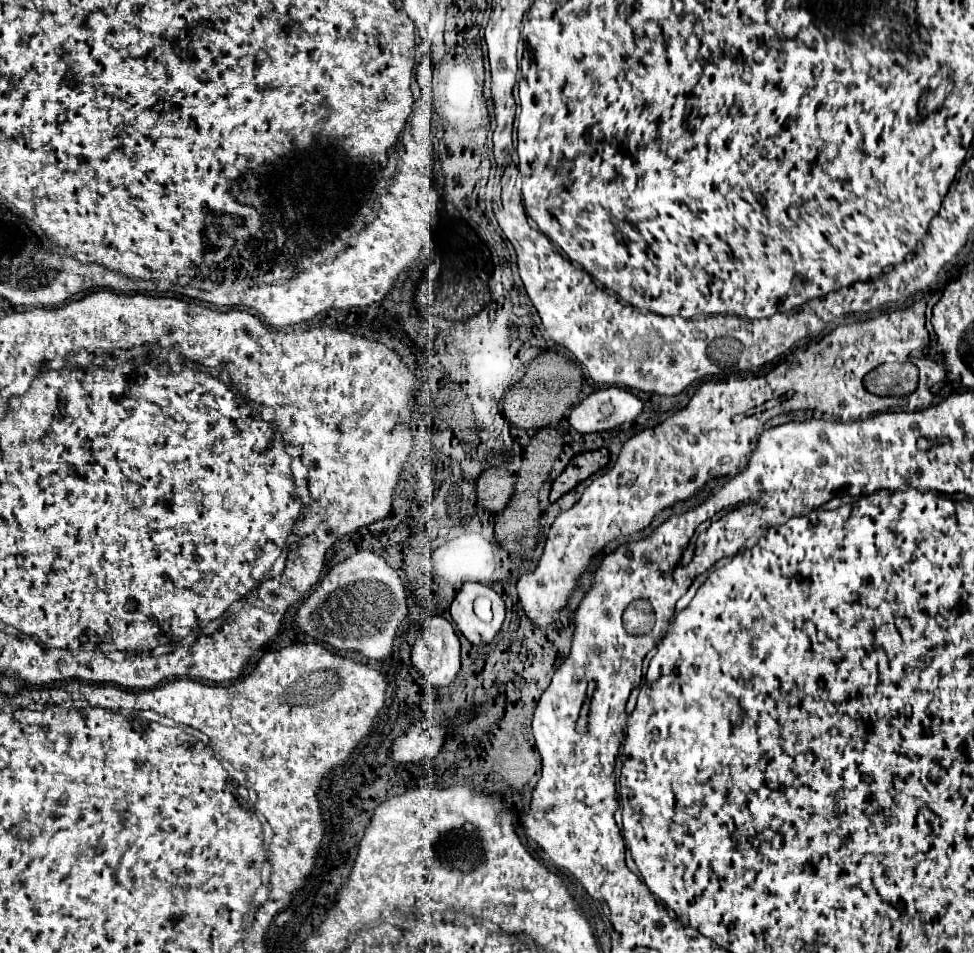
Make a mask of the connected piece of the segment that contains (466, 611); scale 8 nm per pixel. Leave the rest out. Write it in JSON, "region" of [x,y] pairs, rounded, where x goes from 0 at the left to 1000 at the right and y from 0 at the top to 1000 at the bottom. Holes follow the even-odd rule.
{"region":[[[479,611],[469,621],[469,625],[467,625],[461,642],[463,642],[463,648],[465,648],[467,657],[482,672],[482,676],[492,678],[492,680],[498,680],[498,678],[502,678],[506,674],[506,669],[514,661],[514,655],[518,651],[518,632],[502,615]],[[494,625],[498,625],[498,627],[504,630],[506,648],[502,653],[494,651],[488,644],[488,630],[494,627]]]}

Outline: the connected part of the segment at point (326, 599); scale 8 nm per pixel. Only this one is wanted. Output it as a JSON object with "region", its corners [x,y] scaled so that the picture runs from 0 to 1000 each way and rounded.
{"region":[[[367,579],[358,583],[354,590],[342,594],[342,598],[330,609],[323,621],[307,636],[305,640],[305,655],[325,674],[338,676],[348,684],[371,684],[377,690],[395,693],[403,684],[406,669],[418,651],[418,625],[416,615],[410,602],[385,579]]]}

